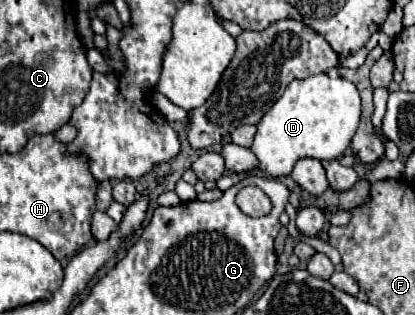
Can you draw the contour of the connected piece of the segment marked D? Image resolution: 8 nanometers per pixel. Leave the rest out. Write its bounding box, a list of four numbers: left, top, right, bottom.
[250,74,360,178]

